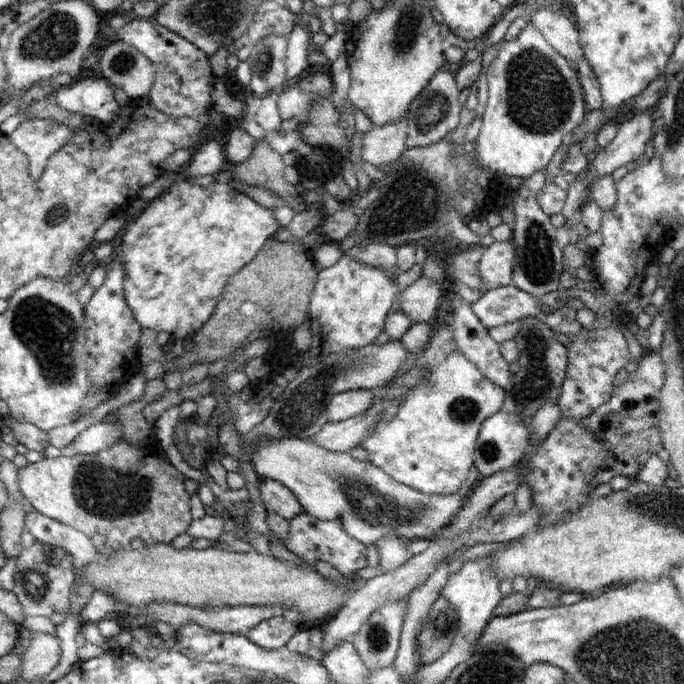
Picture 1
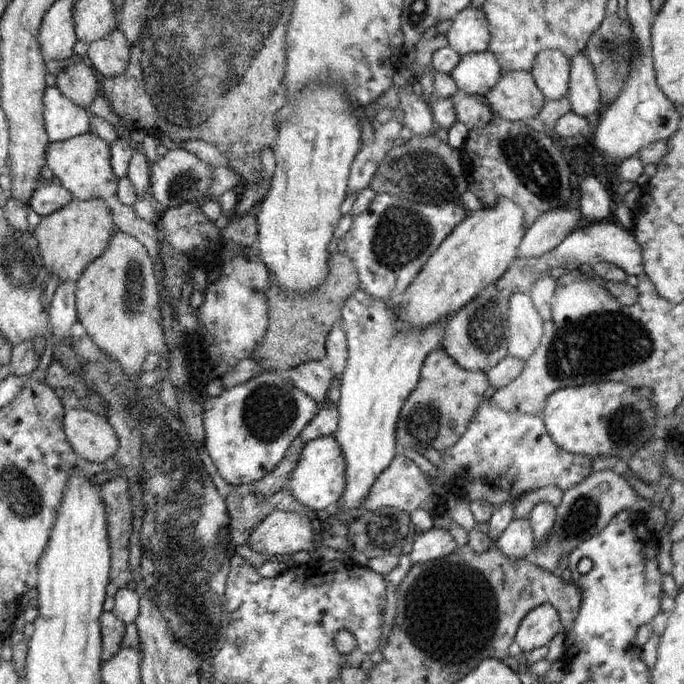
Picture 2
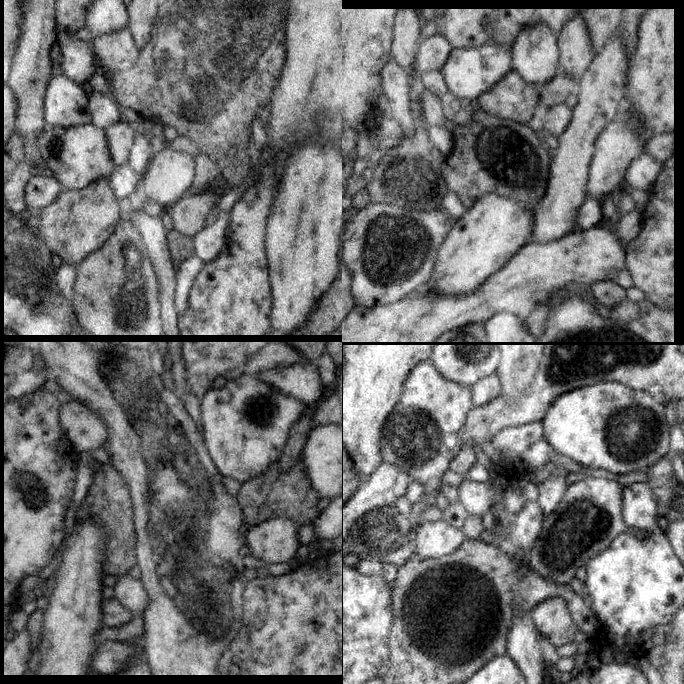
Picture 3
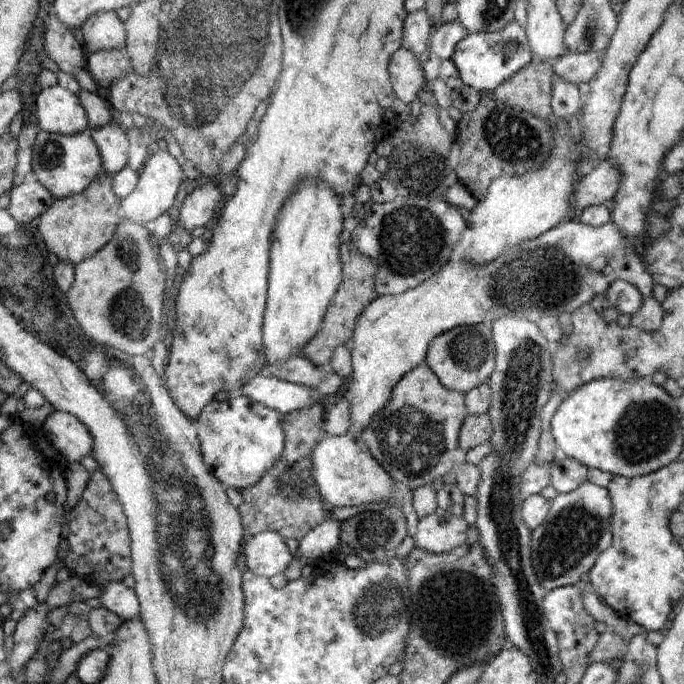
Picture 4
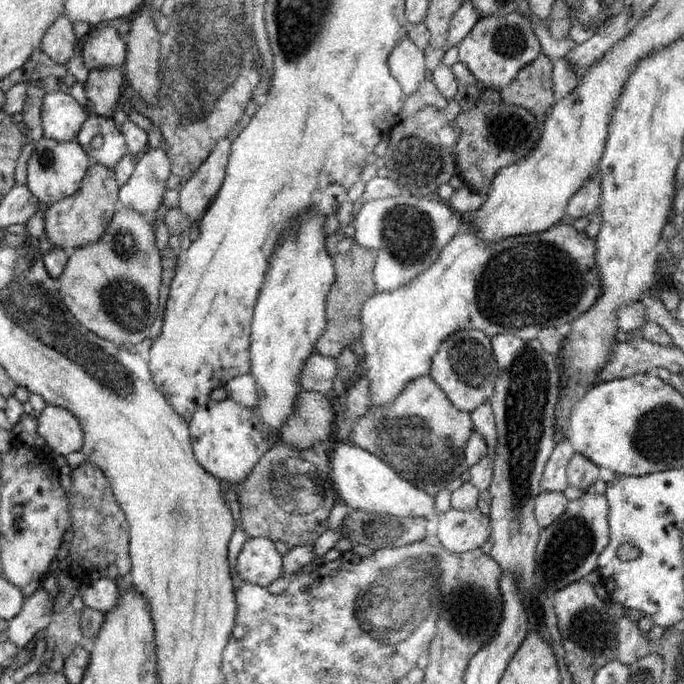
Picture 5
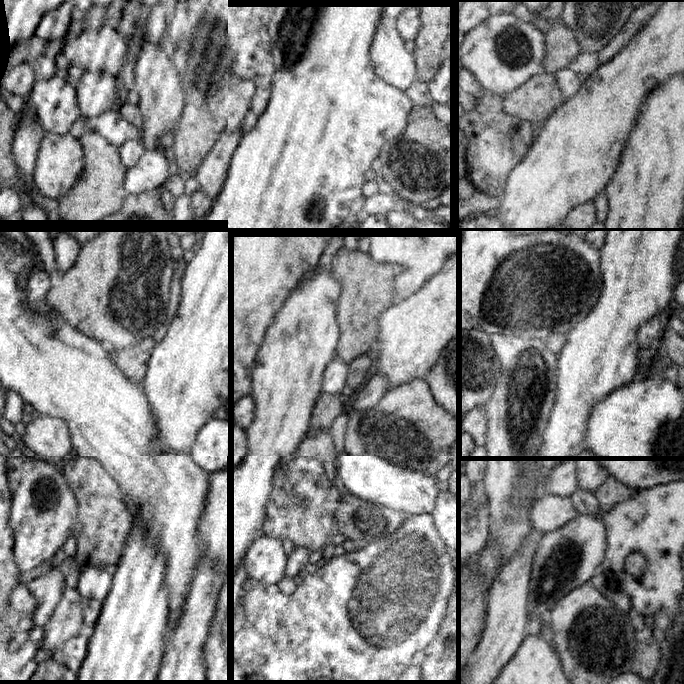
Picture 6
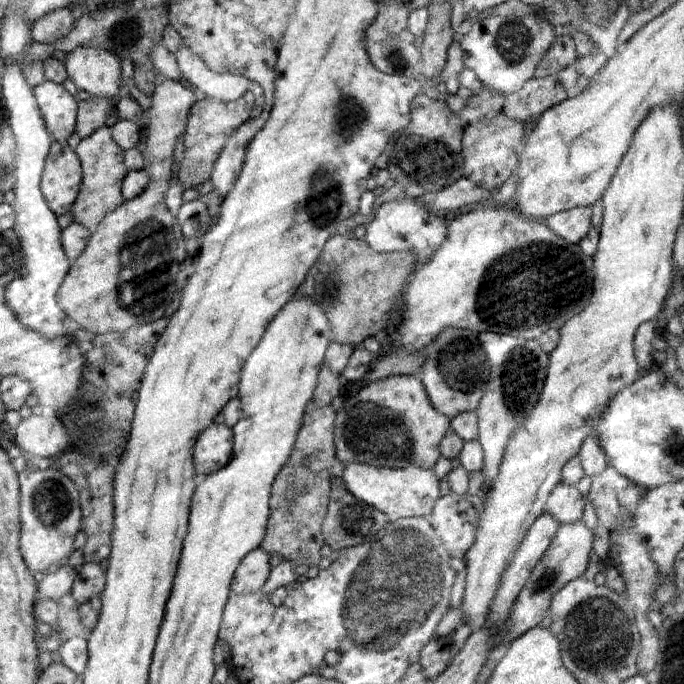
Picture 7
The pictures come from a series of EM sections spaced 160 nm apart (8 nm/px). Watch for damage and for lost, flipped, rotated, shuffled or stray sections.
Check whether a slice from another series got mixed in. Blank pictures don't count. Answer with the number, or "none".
1

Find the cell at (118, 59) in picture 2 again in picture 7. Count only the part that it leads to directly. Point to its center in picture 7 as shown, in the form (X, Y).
(94, 113)

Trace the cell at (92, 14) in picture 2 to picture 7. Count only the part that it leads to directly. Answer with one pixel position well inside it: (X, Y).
(96, 70)

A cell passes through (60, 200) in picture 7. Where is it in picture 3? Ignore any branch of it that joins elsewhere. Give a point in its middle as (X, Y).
(75, 157)

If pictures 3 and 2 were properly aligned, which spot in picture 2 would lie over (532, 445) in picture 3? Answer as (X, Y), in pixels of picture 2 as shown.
(537, 444)

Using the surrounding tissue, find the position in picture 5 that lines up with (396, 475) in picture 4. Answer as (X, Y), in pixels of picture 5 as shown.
(410, 481)

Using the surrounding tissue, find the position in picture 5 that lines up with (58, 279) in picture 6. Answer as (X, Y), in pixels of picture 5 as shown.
(52, 275)

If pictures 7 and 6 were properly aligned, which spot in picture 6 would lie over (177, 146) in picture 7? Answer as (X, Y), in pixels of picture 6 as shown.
(176, 137)

